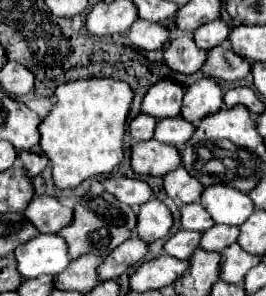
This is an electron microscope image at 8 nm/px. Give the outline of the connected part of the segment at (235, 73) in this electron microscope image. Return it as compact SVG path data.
M224 42L208 52L208 60L206 60L202 72L204 72L204 76L216 78L216 80L238 82L250 72L250 64L246 64L244 58L236 56L236 52L232 52L230 44Z

